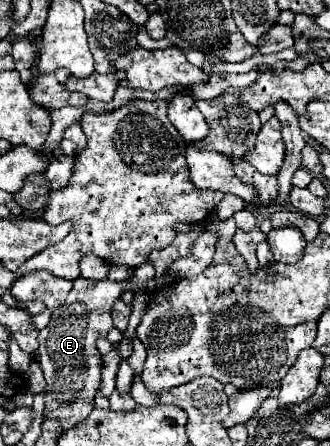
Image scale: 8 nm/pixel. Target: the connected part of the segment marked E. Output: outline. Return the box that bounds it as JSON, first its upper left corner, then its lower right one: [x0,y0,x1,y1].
[37,276,129,430]

